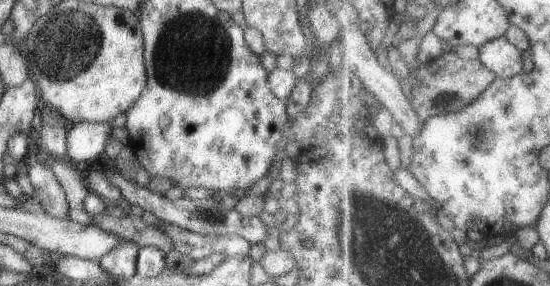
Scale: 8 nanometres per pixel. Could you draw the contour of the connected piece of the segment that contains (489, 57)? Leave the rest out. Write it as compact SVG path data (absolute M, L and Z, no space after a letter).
M499 38L480 48L482 62L502 79L525 74L523 52L507 38Z

